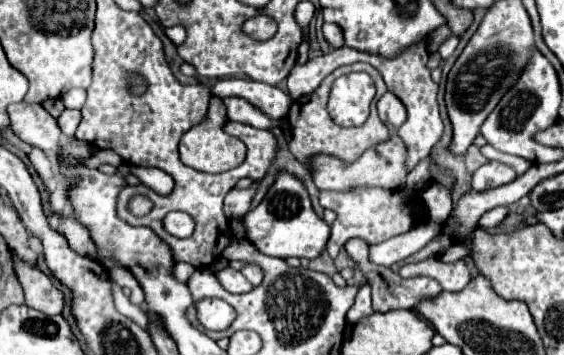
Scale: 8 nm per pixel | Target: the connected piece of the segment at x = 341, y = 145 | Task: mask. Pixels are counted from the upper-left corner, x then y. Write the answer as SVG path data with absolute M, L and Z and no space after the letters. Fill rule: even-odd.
M357 62L351 64L351 66L341 66L334 70L323 82L321 82L321 88L317 88L313 94L307 94L307 96L301 96L299 100L293 102L293 108L289 110L287 114L287 120L289 120L289 130L291 130L291 142L289 142L289 150L291 154L295 156L295 160L299 164L303 164L309 172L313 172L313 164L311 160L319 154L327 154L327 156L335 156L339 160L343 160L345 164L351 164L355 162L365 150L381 144L381 142L387 142L389 140L389 130L387 126L379 120L377 116L377 110L375 110L375 104L377 100L387 92L385 88L385 82L381 78L381 74L377 70L373 70L373 66L369 66L367 63ZM347 72L367 72L375 86L377 86L377 94L373 98L373 106L371 106L371 114L369 118L365 120L365 124L357 126L357 128L341 128L337 126L333 120L329 120L329 112L327 112L327 96L329 96L329 90L331 90L331 84L335 82L340 76L347 74Z

